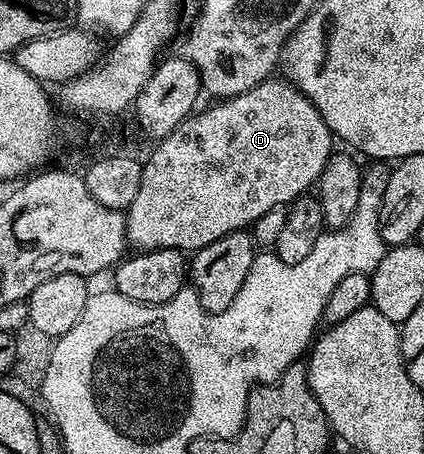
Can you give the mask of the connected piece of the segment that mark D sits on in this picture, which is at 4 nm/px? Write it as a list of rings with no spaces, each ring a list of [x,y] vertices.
[[[272,76],[259,86],[253,87],[252,90],[246,90],[243,94],[237,95],[236,98],[224,98],[216,101],[212,110],[201,112],[199,110],[192,113],[171,134],[162,138],[162,141],[154,147],[156,150],[143,162],[141,188],[137,191],[133,204],[125,212],[127,240],[136,251],[176,249],[184,252],[194,252],[200,250],[209,244],[213,244],[213,240],[221,240],[221,236],[229,236],[229,232],[254,227],[255,221],[261,216],[265,216],[265,212],[269,212],[269,208],[287,206],[295,199],[304,197],[310,191],[307,189],[310,186],[312,189],[318,183],[321,172],[333,153],[333,147],[331,147],[331,142],[333,143],[332,132],[325,124],[321,112],[317,112],[313,103],[291,81],[280,78],[279,76]]]

